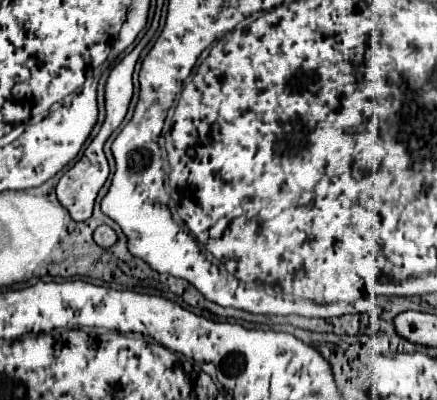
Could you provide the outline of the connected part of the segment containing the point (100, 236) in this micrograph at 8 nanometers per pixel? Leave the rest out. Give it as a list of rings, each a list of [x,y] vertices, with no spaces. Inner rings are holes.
[[[102,225],[102,227],[98,227],[98,229],[94,231],[94,241],[96,241],[100,247],[104,247],[104,249],[110,249],[112,245],[116,245],[116,241],[118,241],[118,235],[114,233],[114,229],[110,229],[110,227]]]

